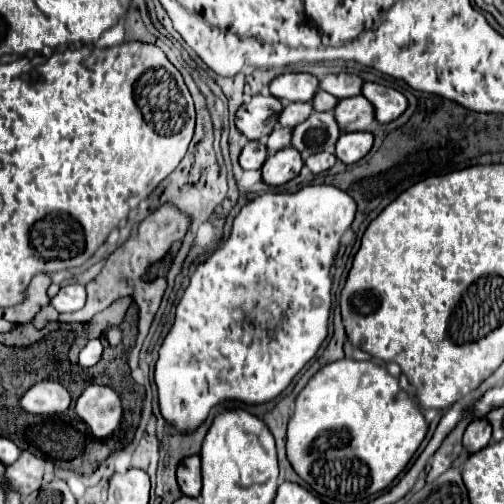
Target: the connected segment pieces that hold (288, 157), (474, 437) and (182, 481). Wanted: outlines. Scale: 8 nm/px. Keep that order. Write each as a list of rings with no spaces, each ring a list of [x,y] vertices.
[[[284,148],[278,150],[274,156],[270,156],[262,166],[262,178],[270,186],[280,186],[298,176],[304,162],[300,158],[300,152],[296,148]]]
[[[486,418],[482,420],[474,420],[468,424],[466,432],[464,432],[464,448],[468,454],[480,452],[482,448],[486,448],[492,440],[492,426],[488,424]]]
[[[190,456],[182,460],[178,466],[178,484],[186,496],[198,498],[202,490],[202,474],[200,474],[200,456]]]

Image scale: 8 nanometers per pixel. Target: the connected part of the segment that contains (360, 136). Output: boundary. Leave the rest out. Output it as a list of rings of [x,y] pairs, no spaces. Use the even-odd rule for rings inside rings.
[[[348,132],[342,134],[336,142],[336,158],[344,164],[354,164],[364,158],[372,148],[372,134],[370,132]]]

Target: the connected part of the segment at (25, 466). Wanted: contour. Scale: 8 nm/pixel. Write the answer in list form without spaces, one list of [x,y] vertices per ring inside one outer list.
[[[22,452],[22,456],[14,464],[6,466],[8,488],[20,492],[22,496],[28,496],[30,492],[40,488],[42,474],[44,474],[44,460],[36,458],[30,452]]]

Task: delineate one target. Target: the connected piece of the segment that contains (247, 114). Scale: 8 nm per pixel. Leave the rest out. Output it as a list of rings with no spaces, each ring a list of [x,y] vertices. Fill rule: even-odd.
[[[252,96],[248,104],[242,104],[234,116],[236,128],[248,140],[264,140],[272,126],[278,122],[282,112],[282,102],[274,96]],[[272,124],[272,126],[270,126]]]

